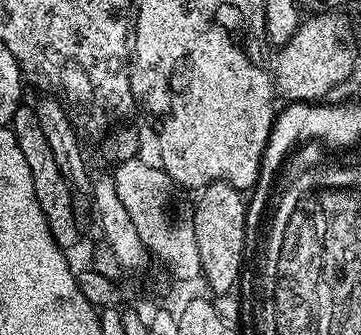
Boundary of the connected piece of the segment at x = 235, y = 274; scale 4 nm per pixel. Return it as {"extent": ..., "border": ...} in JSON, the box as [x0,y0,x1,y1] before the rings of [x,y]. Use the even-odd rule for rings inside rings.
{"extent":[191,183,247,294],"border":[[[231,183],[210,184],[200,193],[197,209],[193,212],[191,229],[197,243],[196,261],[201,264],[204,282],[218,294],[229,294],[241,276],[245,264],[245,231],[247,230],[246,197]]]}

